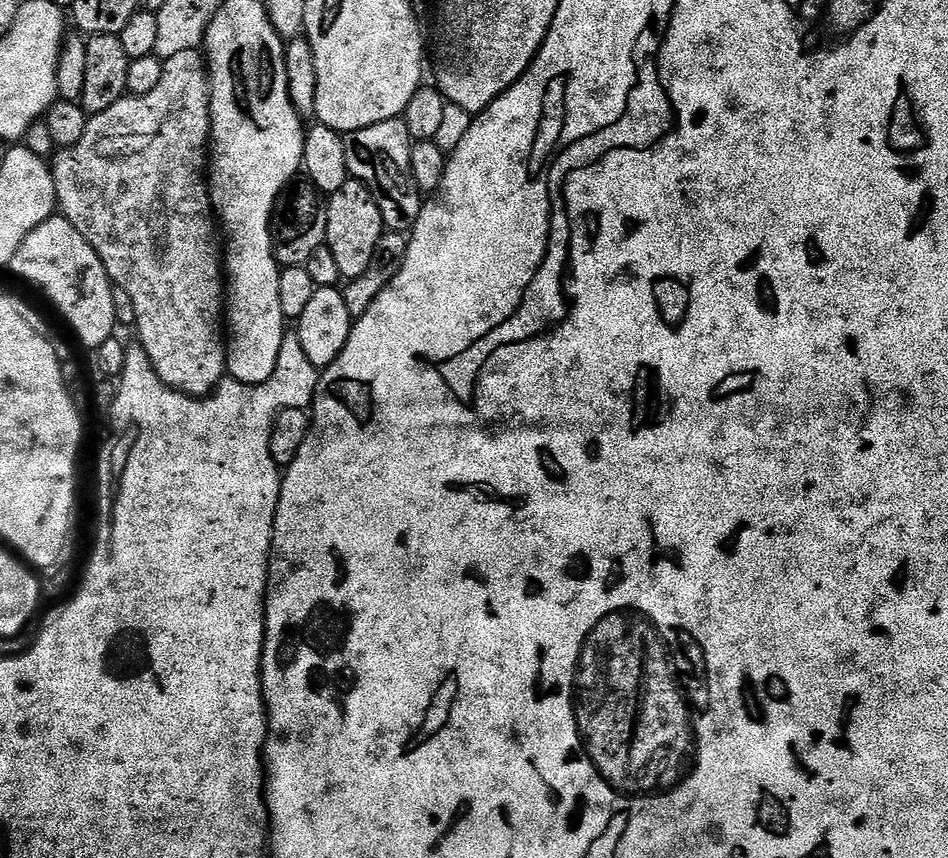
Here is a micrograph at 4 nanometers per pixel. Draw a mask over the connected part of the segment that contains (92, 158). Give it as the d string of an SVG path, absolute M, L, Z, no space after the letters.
M189 50L167 57L161 63L158 82L149 92L141 96L125 95L123 99L113 99L112 105L106 110L89 115L80 140L55 153L57 156L52 164L52 172L50 168L50 188L54 193L54 204L59 215L72 227L73 233L81 241L84 239L96 251L105 274L120 287L121 294L128 299L128 304L132 307L132 316L136 319L136 336L144 347L141 348L143 355L147 356L156 379L164 387L173 388L185 396L203 398L209 395L210 389L221 383L226 368L222 363L221 341L220 344L216 341L216 323L219 325L222 320L222 260L217 253L216 256L212 253L213 221L206 207L206 145L210 140L210 121L206 115L208 111L206 64L201 53Z

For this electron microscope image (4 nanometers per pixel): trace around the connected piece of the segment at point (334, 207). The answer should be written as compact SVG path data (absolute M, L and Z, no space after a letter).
M341 190L331 193L325 199L328 201L325 202L324 208L322 204L322 216L324 212L323 247L332 255L334 263L338 266L340 275L345 281L357 279L356 285L352 288L350 304L353 309L363 310L380 293L381 288L386 283L386 276L383 276L376 268L370 269L365 276L360 276L367 270L368 262L372 258L372 250L380 240L382 224L378 219L376 209L372 207L371 203L359 191L356 192Z

